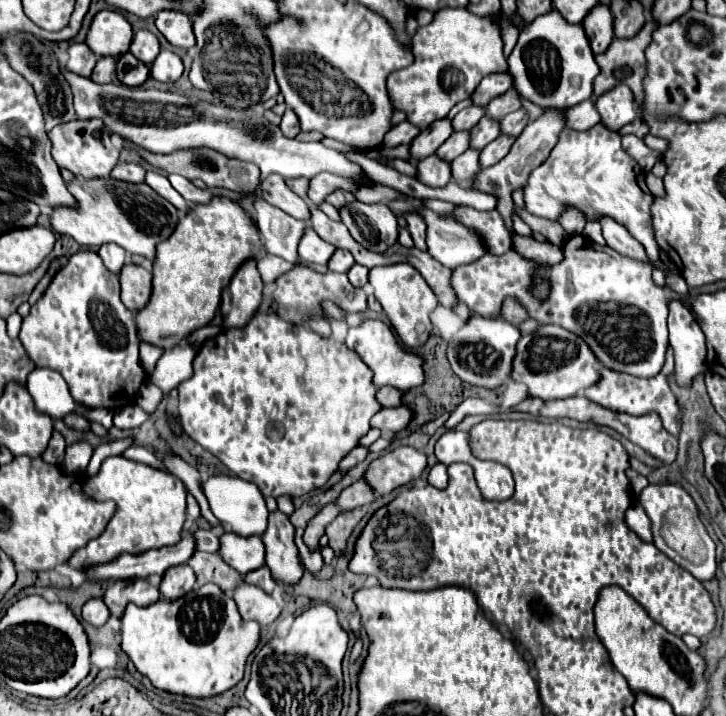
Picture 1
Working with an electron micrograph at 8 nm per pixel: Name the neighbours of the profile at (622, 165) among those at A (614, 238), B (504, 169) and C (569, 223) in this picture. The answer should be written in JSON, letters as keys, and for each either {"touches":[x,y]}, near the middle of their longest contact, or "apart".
{"A":{"touches":[631,235]},"B":{"touches":[543,161]},"C":{"touches":[576,210]}}

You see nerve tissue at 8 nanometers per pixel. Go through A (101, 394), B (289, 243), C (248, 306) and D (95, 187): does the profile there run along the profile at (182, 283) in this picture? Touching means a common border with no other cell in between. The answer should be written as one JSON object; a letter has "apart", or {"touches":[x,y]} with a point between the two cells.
{"A":{"touches":[136,328]},"B":{"touches":[258,230]},"C":{"touches":[230,279]},"D":{"touches":[165,239]}}

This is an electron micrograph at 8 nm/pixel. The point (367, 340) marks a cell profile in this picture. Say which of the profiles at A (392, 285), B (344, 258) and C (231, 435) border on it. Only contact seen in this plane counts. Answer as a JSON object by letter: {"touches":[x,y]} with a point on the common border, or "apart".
{"A":{"touches":[400,340]},"B":"apart","C":{"touches":[363,361]}}

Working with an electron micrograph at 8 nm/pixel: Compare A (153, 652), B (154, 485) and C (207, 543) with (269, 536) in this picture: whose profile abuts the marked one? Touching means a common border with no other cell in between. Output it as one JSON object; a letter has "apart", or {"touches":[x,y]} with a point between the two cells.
{"A":"apart","B":"apart","C":"apart"}

